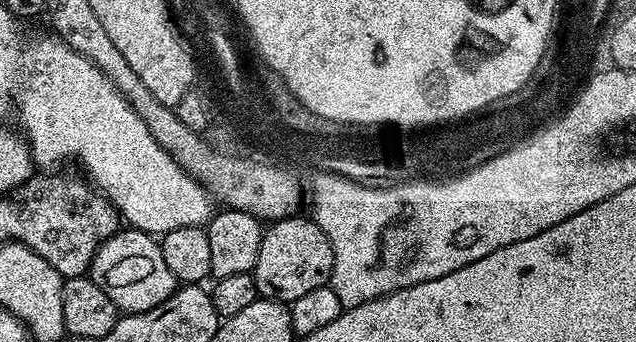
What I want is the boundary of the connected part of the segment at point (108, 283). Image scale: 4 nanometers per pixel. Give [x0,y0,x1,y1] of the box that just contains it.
[90,229,178,313]

